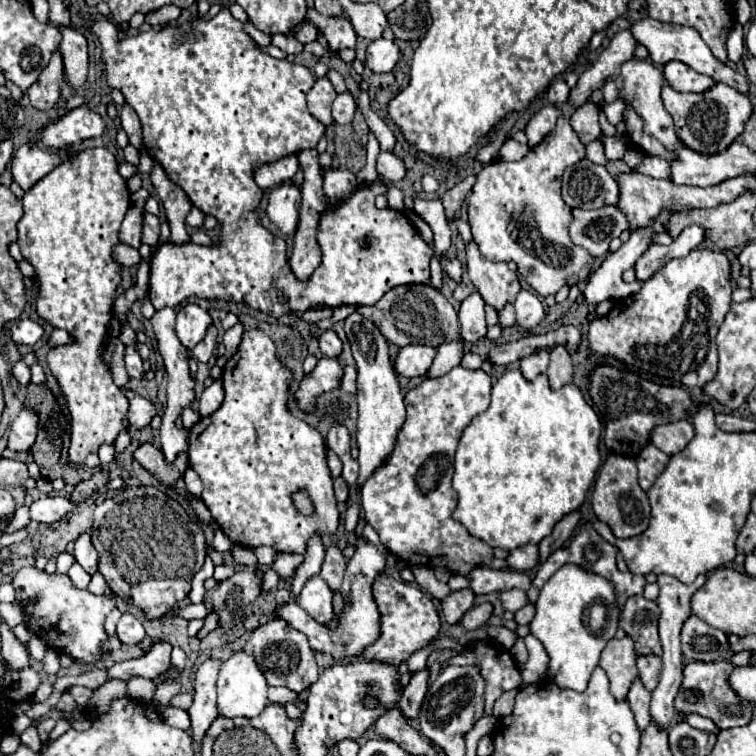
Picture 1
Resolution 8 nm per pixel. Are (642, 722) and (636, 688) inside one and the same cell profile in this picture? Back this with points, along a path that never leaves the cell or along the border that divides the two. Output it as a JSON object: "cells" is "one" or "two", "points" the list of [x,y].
{"cells":"one","points":[[635,705]]}

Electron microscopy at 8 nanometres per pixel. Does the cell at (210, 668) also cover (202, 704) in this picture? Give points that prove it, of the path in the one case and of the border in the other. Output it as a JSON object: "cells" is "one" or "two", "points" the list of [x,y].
{"cells":"one","points":[[206,688],[201,703]]}

